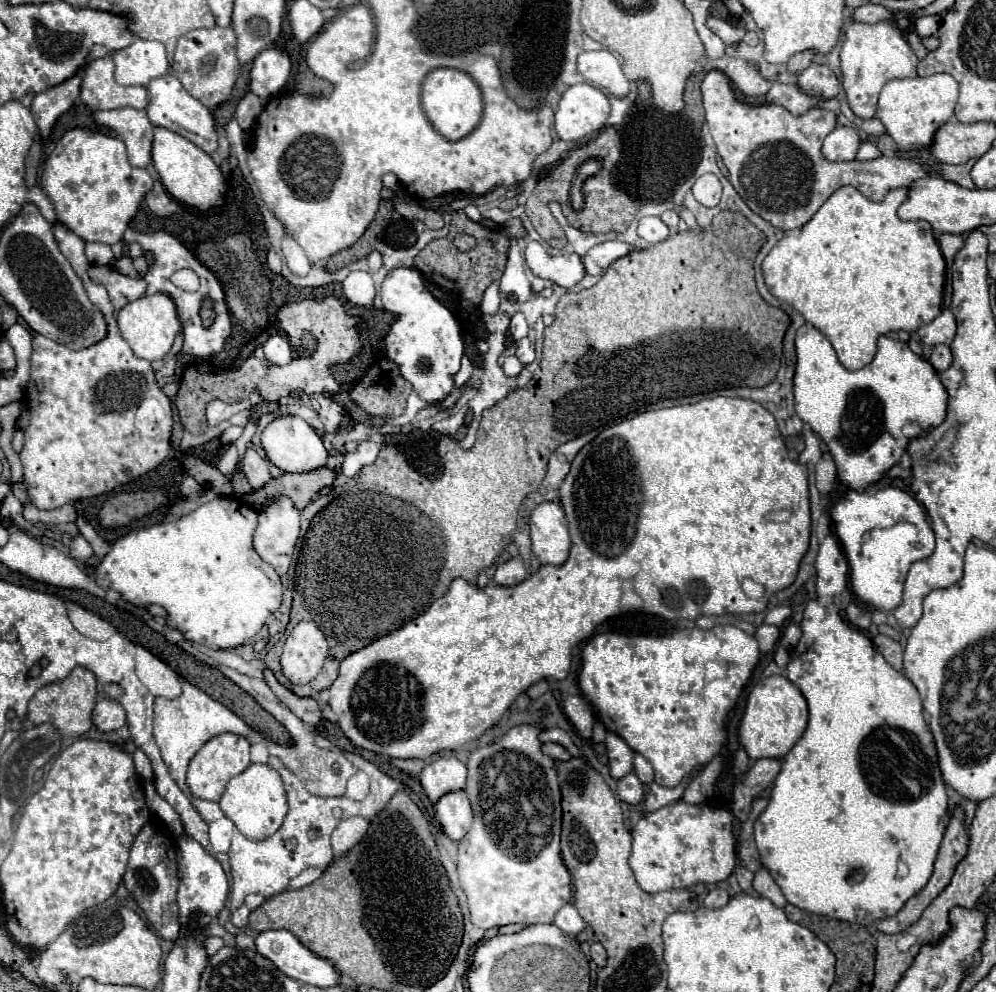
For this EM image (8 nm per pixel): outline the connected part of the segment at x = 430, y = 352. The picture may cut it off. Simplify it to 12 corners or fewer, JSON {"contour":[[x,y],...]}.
{"contour":[[400,267],[382,283],[386,355],[426,403],[454,391],[460,321]]}

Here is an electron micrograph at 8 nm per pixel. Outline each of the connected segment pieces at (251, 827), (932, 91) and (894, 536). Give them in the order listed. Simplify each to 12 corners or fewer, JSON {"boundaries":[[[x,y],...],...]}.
{"boundaries":[[[266,743],[218,801],[248,839],[274,835],[288,813]],[[952,75],[892,79],[876,117],[902,151],[928,151],[954,117]],[[871,485],[830,511],[854,595],[892,611],[934,551],[920,503]]]}

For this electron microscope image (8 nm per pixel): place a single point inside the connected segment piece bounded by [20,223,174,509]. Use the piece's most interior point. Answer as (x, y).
(99, 420)

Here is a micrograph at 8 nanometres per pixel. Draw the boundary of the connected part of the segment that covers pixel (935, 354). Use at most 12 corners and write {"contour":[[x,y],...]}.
{"contour":[[948,345],[932,349],[930,363],[938,373],[952,363]]}

